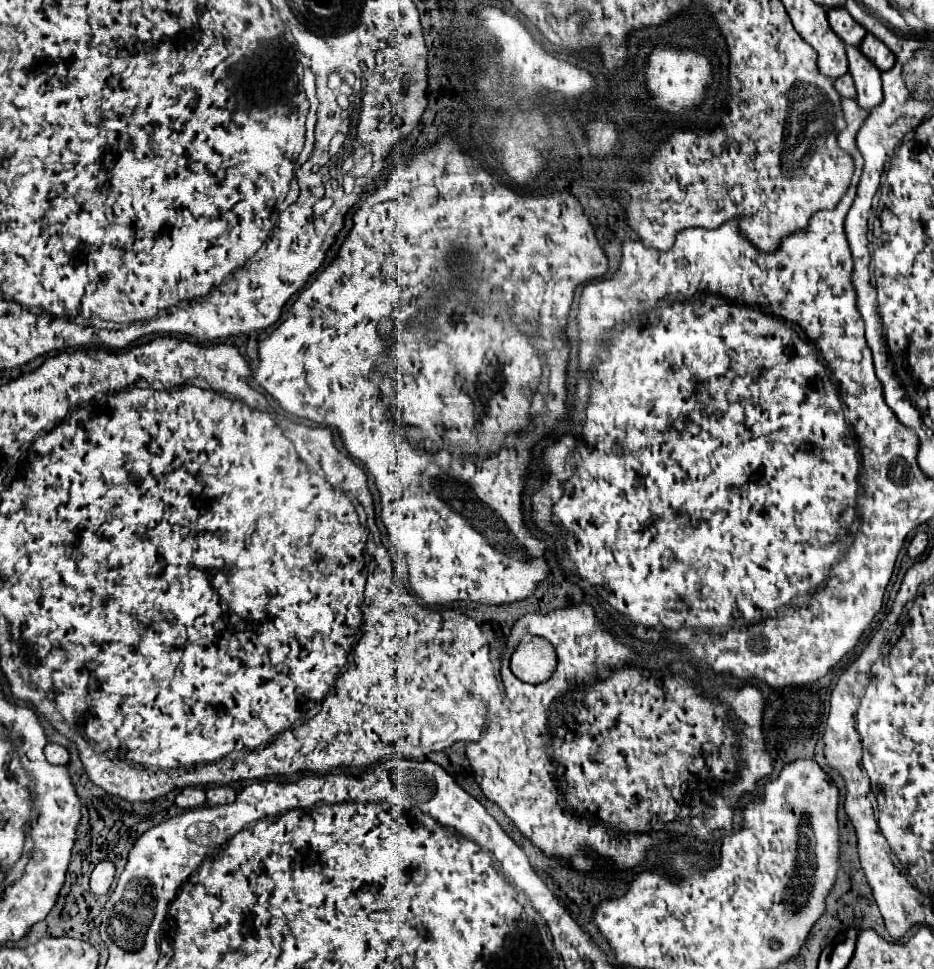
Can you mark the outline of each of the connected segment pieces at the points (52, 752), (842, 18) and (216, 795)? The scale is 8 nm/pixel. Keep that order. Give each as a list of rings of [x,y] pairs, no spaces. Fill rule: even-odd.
[[[48,744],[44,748],[46,752],[46,760],[50,764],[68,764],[68,750],[64,746],[58,746],[58,744]]]
[[[844,8],[828,12],[828,22],[830,22],[832,30],[840,36],[840,40],[846,46],[860,46],[862,38],[866,36],[866,30],[860,24],[856,24],[852,20],[852,16],[848,16],[848,12]]]
[[[212,786],[206,790],[208,804],[218,806],[218,804],[232,804],[236,800],[236,792],[230,786]]]

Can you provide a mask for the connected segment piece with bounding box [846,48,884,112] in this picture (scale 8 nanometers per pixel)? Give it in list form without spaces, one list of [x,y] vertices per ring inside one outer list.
[[[846,48],[846,54],[850,62],[850,74],[858,90],[856,102],[860,108],[872,112],[884,100],[882,84],[880,84],[880,70],[858,48]]]

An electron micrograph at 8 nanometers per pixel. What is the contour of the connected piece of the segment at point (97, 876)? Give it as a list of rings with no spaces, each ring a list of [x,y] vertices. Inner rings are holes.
[[[108,860],[100,862],[100,864],[92,870],[92,876],[90,876],[90,892],[92,892],[94,896],[106,894],[106,892],[110,890],[110,886],[112,886],[114,872],[116,872],[116,868],[114,868],[112,862],[108,862]]]

